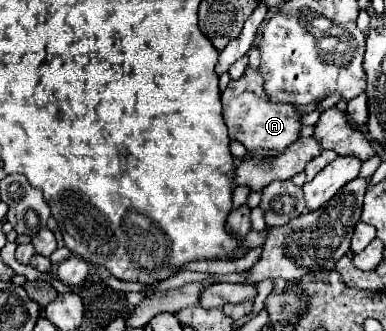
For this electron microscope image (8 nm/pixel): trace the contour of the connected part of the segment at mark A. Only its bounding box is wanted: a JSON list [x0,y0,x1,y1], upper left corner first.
[221,69,301,151]

